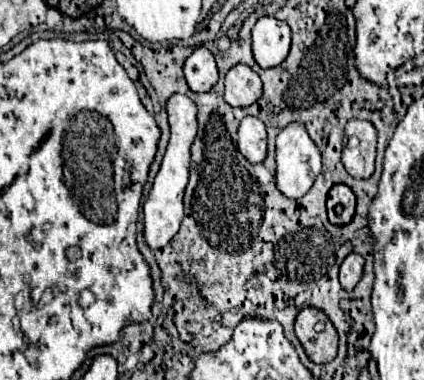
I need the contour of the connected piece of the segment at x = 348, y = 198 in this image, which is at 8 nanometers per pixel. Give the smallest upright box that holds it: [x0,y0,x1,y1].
[328,189,356,225]

